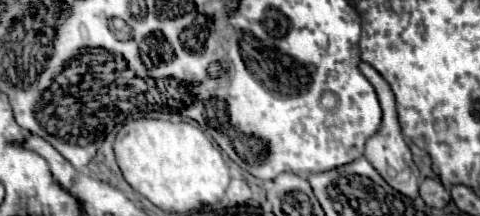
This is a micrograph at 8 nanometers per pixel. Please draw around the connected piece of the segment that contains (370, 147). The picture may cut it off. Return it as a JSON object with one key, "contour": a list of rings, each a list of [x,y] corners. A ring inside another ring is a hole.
{"contour":[[[360,64],[360,70],[362,74],[368,78],[368,82],[374,86],[376,94],[378,94],[378,100],[380,100],[380,108],[382,108],[382,126],[378,128],[378,132],[368,138],[366,142],[366,150],[364,150],[364,156],[366,160],[376,168],[376,172],[386,180],[386,184],[390,184],[394,190],[398,190],[400,194],[406,194],[408,198],[416,198],[418,196],[418,168],[416,164],[412,162],[412,154],[410,154],[410,148],[408,144],[404,142],[402,138],[402,132],[400,132],[400,124],[398,124],[398,118],[396,118],[396,104],[394,104],[394,94],[388,86],[388,82],[370,66],[370,64]]]}

